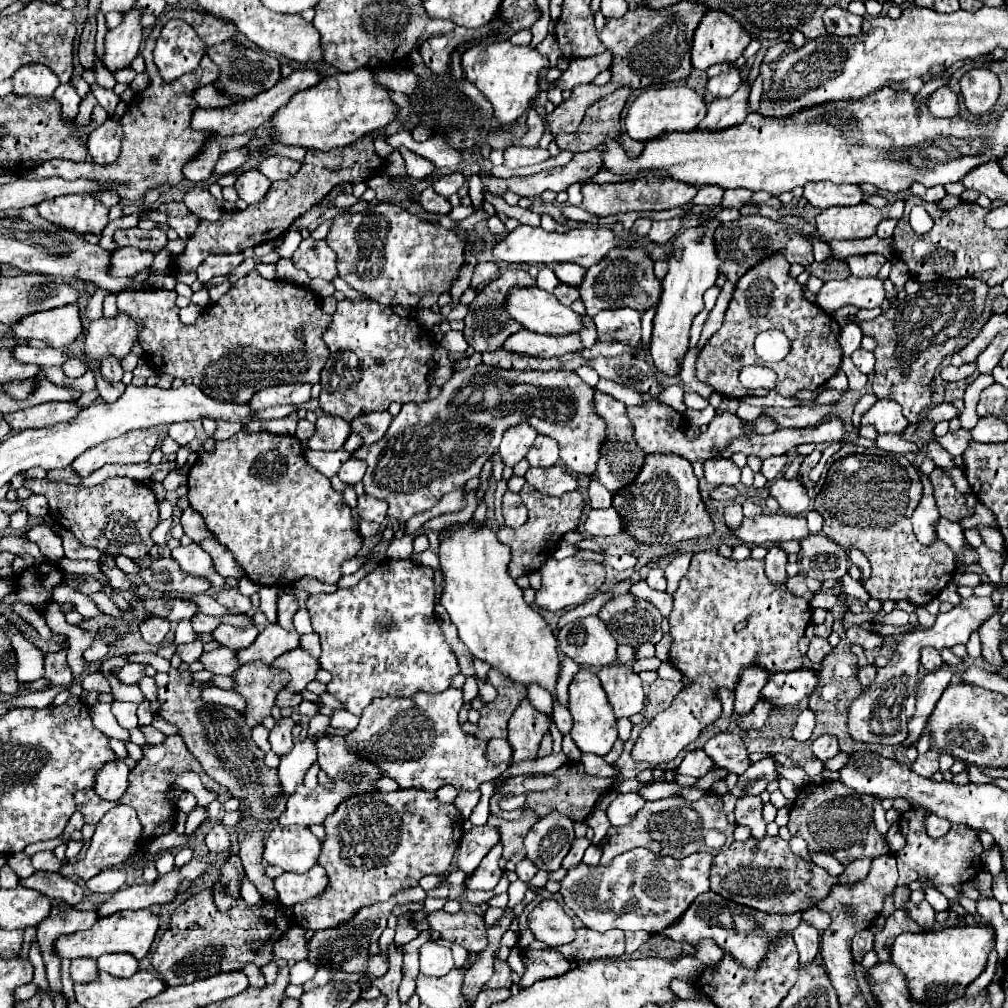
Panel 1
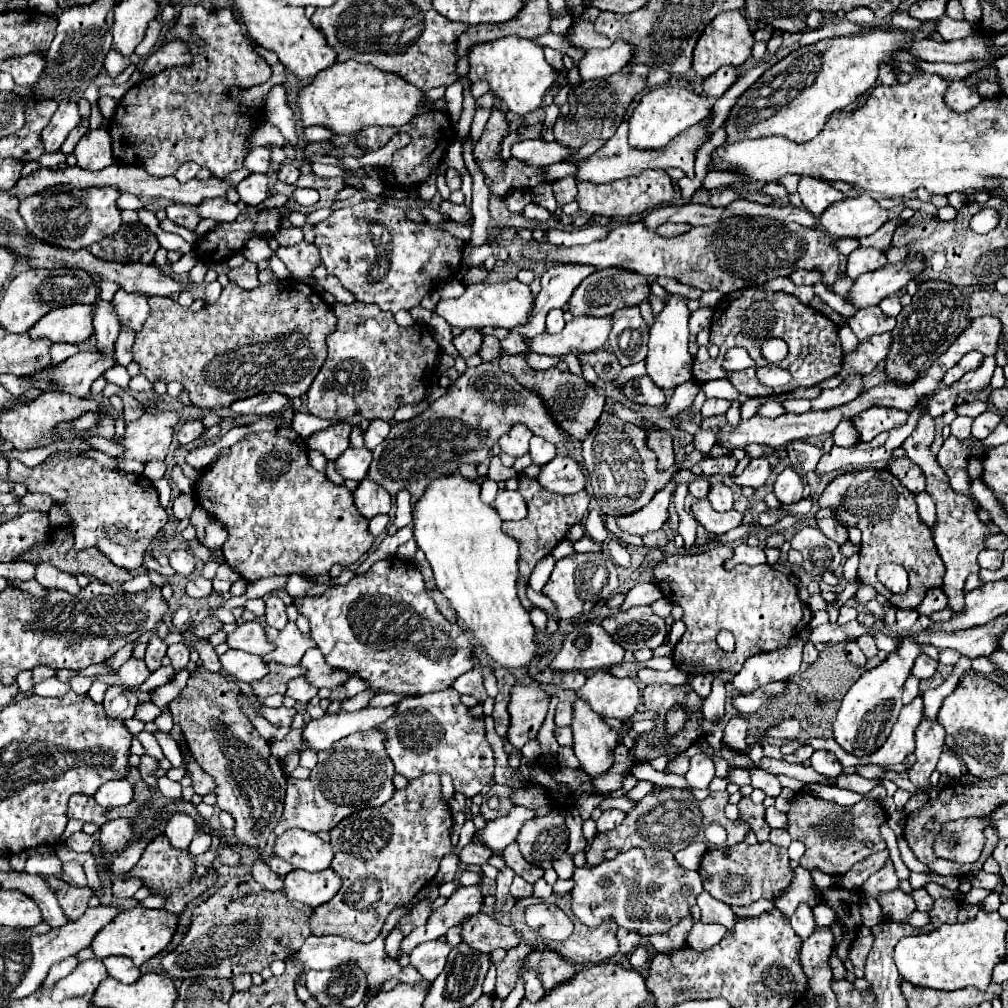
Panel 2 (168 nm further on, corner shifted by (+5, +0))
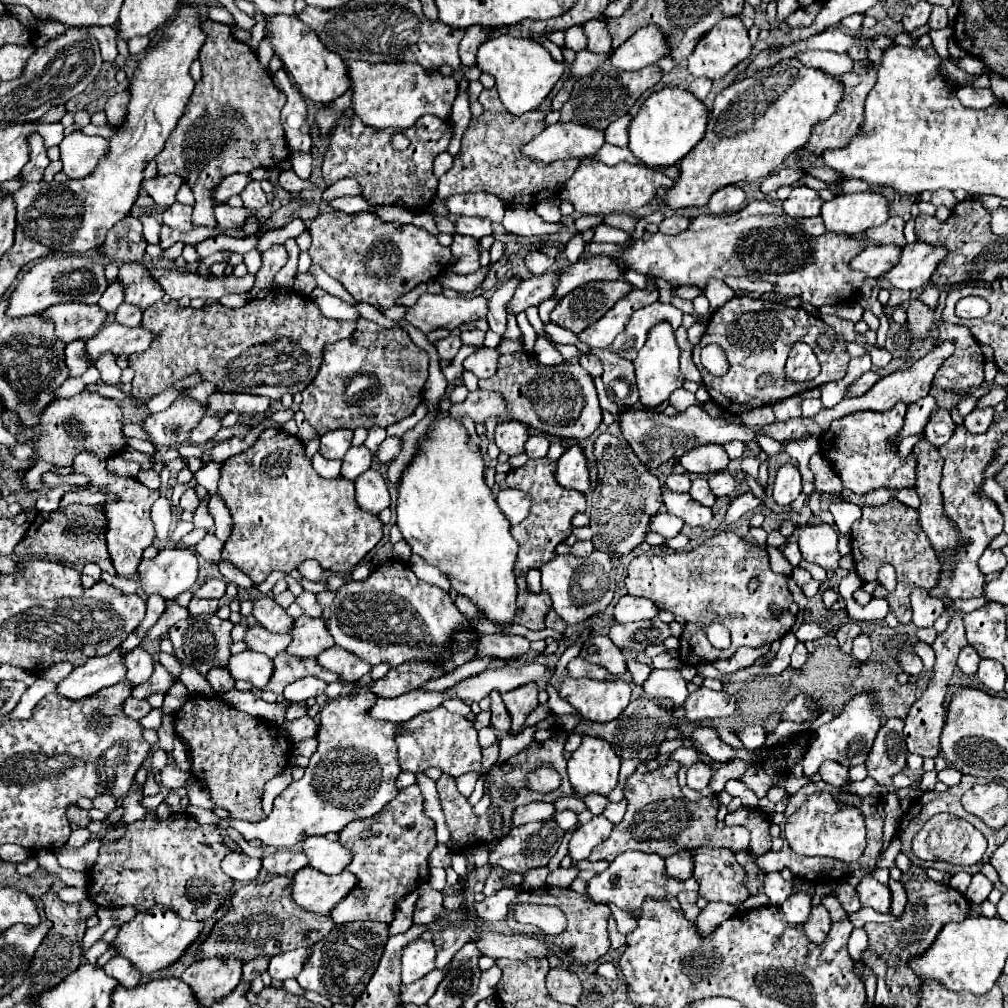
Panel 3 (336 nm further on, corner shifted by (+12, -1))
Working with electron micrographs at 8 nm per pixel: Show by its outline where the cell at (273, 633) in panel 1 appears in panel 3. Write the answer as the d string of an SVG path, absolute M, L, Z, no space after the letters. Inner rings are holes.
M297 618L293 622L293 628L289 630L289 636L291 644L285 652L297 658L313 658L317 656L317 652L323 652L325 648L333 646L333 638L329 636L321 618Z

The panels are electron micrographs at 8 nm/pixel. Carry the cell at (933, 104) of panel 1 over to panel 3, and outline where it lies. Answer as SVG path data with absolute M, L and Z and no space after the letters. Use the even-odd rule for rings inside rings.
M973 86L957 88L957 98L967 108L989 108L989 104L995 102L995 96L993 96L993 92L989 88L977 90Z

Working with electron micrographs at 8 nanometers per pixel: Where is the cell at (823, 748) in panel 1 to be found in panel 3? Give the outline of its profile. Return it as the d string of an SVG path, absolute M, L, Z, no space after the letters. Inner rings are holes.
M823 762L819 766L819 776L823 782L831 784L831 786L843 786L845 782L849 782L849 776L847 776L847 768L841 766L841 764L833 764L833 762Z

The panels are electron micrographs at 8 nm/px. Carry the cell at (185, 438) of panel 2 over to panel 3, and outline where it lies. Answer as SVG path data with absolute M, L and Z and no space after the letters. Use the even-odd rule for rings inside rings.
M205 416L191 432L189 432L189 444L203 444L207 442L217 430L221 428L217 416Z

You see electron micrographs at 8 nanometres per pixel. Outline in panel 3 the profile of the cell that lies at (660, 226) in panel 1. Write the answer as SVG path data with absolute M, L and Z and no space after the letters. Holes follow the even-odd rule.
M667 216L661 224L659 224L659 232L661 234L679 234L689 226L689 220L683 216Z

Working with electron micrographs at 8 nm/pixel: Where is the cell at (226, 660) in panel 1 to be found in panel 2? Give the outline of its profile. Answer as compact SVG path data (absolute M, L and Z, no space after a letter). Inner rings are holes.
M230 649L224 655L220 655L220 661L222 661L222 669L226 671L226 675L234 675L236 681L252 683L268 675L268 663L262 661L262 657L246 653L246 651Z

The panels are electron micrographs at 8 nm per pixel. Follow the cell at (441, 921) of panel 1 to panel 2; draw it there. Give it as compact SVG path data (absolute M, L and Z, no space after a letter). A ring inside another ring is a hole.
M476 913L464 921L462 941L480 953L492 953L494 949L512 949L522 943L520 933L514 927L502 925L492 915Z

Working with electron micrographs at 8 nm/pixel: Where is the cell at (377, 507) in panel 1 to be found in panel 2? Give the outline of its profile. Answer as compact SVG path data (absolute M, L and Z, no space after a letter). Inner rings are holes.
M366 477L364 481L360 481L358 489L354 491L354 503L366 519L372 519L380 513L390 511L392 497L388 495L388 491L384 491L384 487L380 487L378 483L372 483L372 479Z

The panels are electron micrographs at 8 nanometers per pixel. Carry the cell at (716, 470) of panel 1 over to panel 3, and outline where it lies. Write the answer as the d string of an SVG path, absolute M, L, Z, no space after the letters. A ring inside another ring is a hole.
M717 444L693 448L681 456L681 466L693 474L715 474L725 470L727 464L729 464L729 456L723 450L723 446Z

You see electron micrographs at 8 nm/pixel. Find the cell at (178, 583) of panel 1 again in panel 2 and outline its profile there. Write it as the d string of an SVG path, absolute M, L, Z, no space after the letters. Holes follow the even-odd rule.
M194 577L188 581L186 591L190 597L208 597L212 593L212 581L206 577Z

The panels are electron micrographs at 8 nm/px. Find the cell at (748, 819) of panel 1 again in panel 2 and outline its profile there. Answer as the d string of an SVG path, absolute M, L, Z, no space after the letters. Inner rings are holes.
M742 797L742 801L738 803L738 809L740 809L740 819L744 819L752 827L752 831L758 837L758 841L768 841L770 827L768 827L768 823L764 819L766 807L752 803L750 797Z

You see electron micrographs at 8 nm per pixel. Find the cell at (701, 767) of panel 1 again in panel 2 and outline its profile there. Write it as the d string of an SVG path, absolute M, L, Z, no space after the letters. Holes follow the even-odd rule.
M694 755L690 759L690 771L686 773L688 783L694 789L708 789L710 781L714 779L714 763L708 755Z

